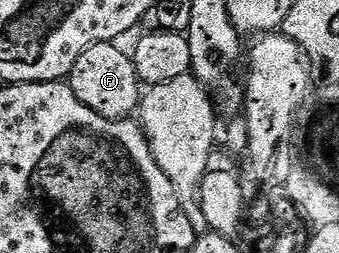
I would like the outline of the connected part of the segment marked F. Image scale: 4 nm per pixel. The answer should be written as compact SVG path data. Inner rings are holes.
M117 43L88 46L80 58L76 58L76 66L72 66L68 77L70 89L96 114L109 120L124 120L133 117L139 111L139 103L143 97L138 71L129 51L121 52Z

